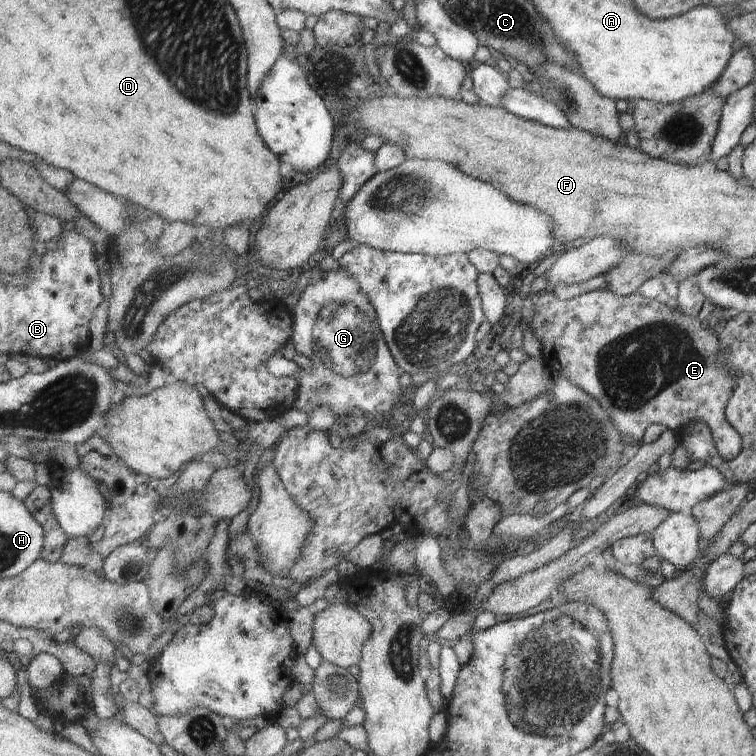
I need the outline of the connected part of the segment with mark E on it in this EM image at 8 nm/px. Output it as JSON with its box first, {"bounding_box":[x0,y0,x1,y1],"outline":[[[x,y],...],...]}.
{"bounding_box":[527,288,741,460],"outline":[[[546,288],[532,297],[531,320],[527,326],[542,345],[549,370],[554,377],[565,377],[574,387],[592,396],[622,434],[623,441],[641,440],[649,424],[662,422],[665,428],[679,432],[692,421],[703,421],[721,458],[731,460],[741,450],[740,436],[724,419],[725,405],[736,384],[730,368],[717,363],[720,354],[717,334],[702,327],[697,317],[684,315],[659,299],[644,297],[637,291],[617,295],[605,289],[564,300]]]}

